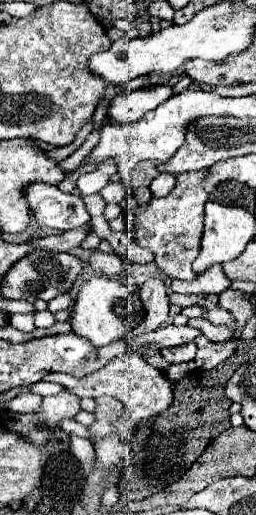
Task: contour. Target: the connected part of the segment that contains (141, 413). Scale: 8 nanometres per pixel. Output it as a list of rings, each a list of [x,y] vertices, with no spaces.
[[[137,353],[119,355],[119,357],[115,357],[115,361],[111,361],[103,369],[93,371],[93,373],[81,377],[81,379],[71,377],[69,373],[47,373],[45,381],[59,383],[59,385],[71,389],[71,393],[75,393],[77,397],[93,397],[93,399],[103,397],[103,395],[115,397],[125,405],[127,417],[133,419],[135,423],[167,411],[173,403],[173,387],[171,387],[171,381],[167,379],[167,375],[163,371],[155,369],[153,365],[149,365]]]

